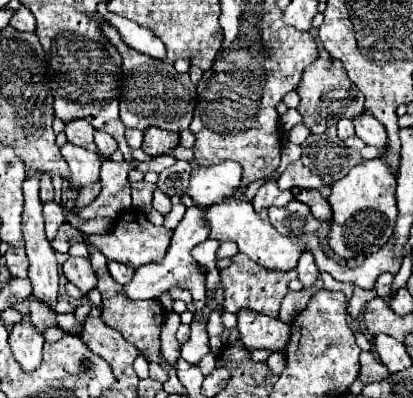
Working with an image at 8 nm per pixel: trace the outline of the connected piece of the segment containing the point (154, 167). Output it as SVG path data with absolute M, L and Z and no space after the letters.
M159 155L159 157L155 157L153 161L149 161L149 163L137 163L137 169L139 171L157 171L157 173L161 173L163 169L167 169L169 165L175 165L177 163L177 159L175 157L171 157L171 155Z

